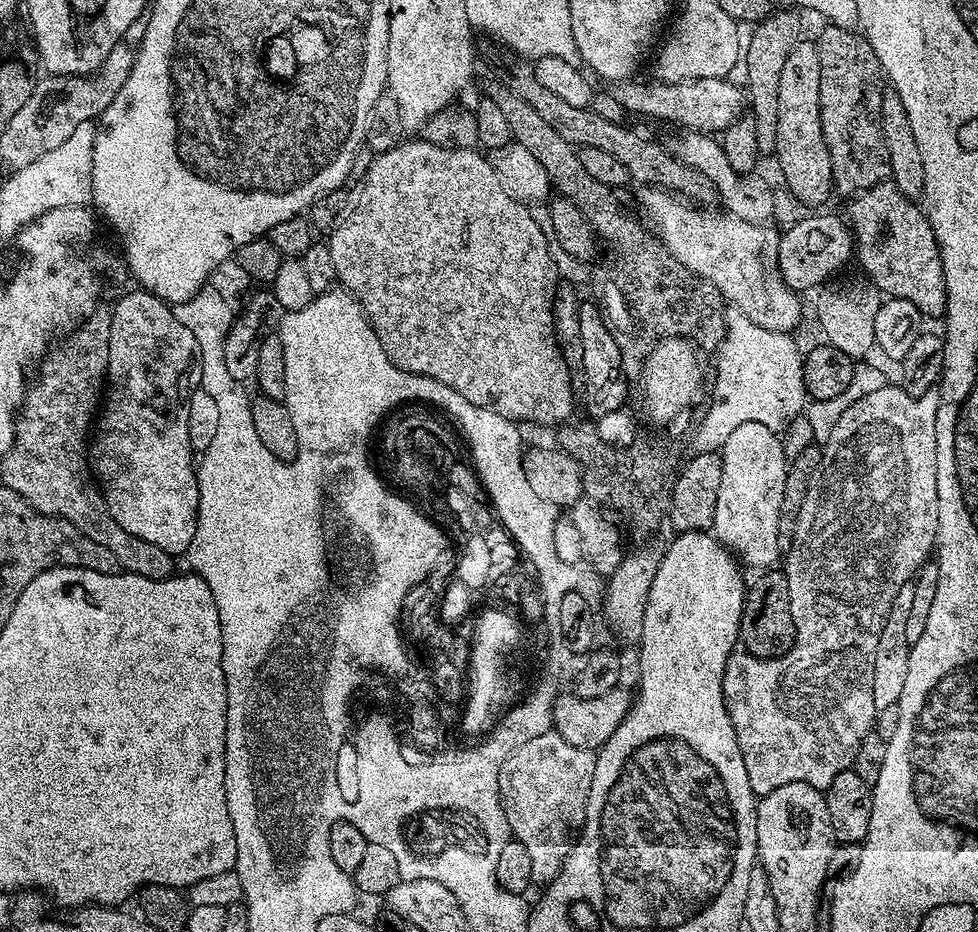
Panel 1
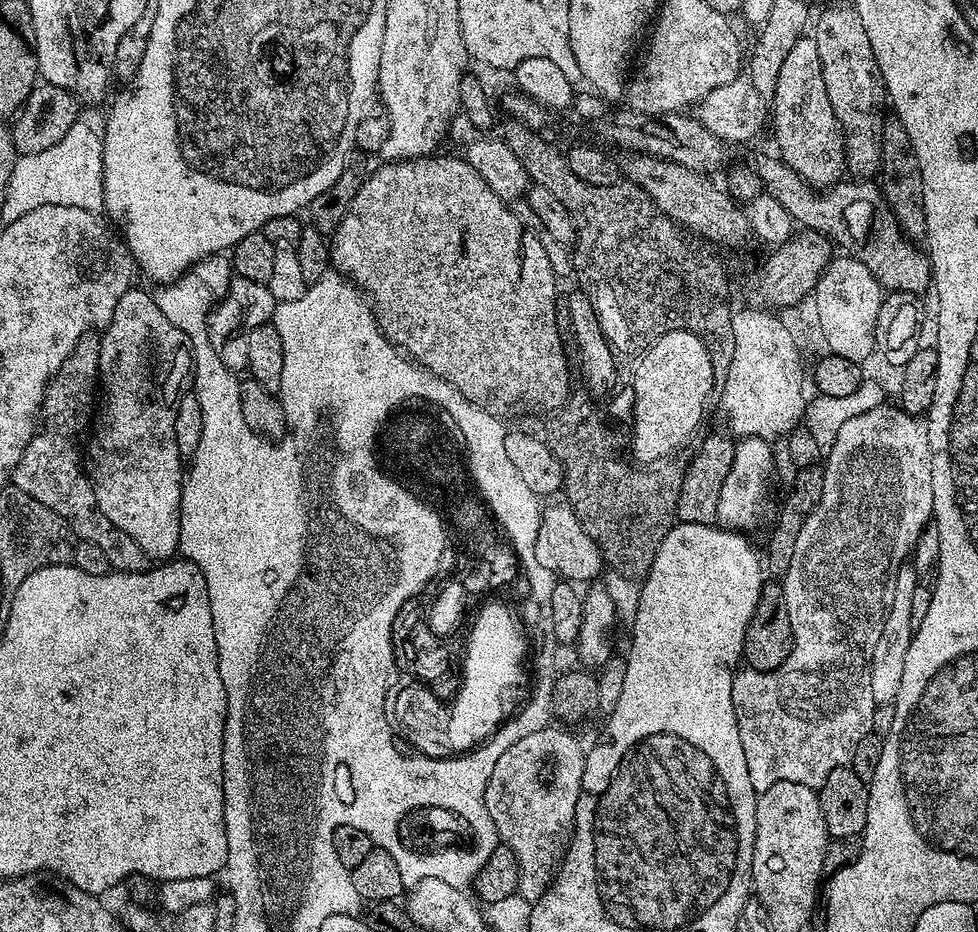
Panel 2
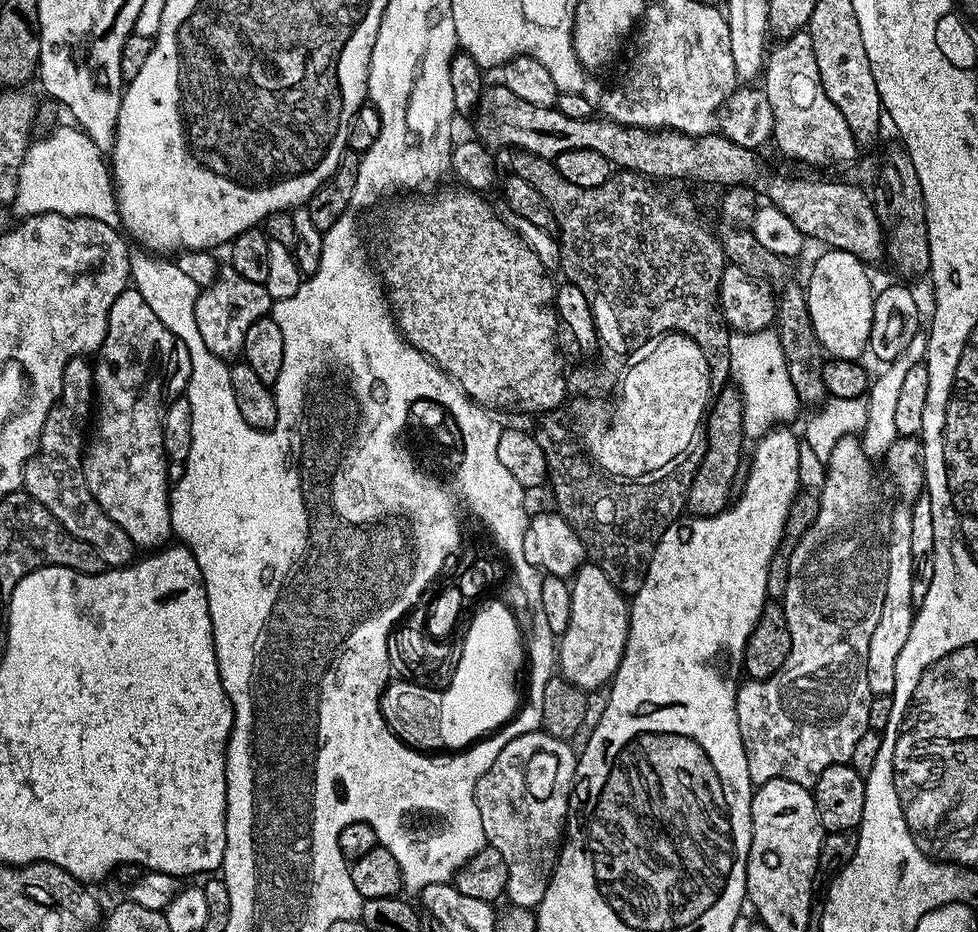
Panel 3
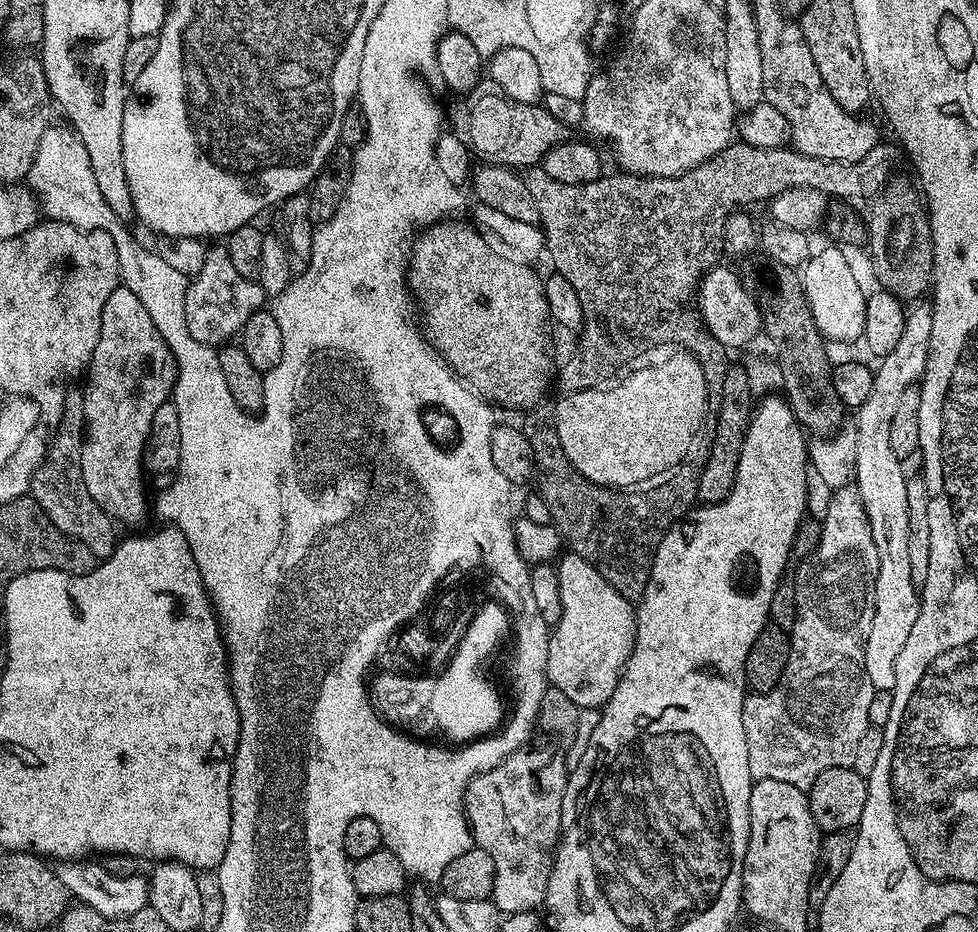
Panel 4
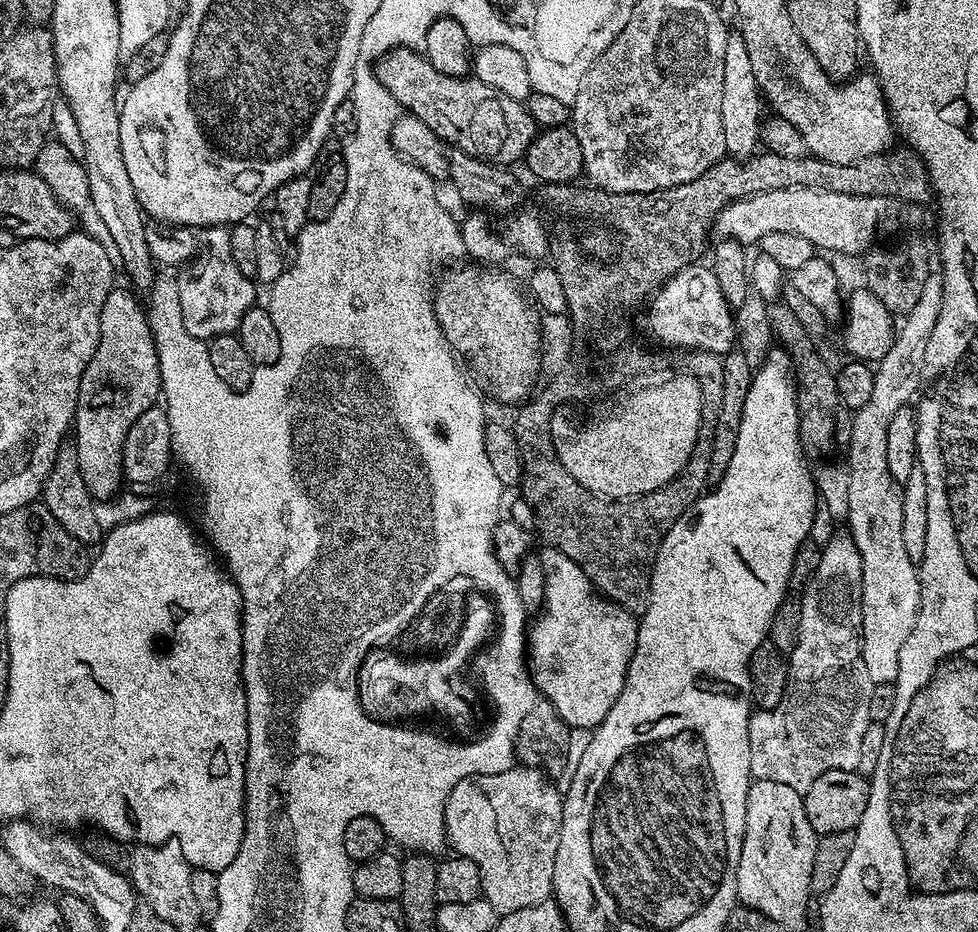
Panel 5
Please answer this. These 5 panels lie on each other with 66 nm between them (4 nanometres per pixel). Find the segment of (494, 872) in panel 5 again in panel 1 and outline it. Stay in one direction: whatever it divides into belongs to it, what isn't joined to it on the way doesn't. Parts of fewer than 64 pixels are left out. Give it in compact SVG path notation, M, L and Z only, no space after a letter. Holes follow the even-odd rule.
M554 730L538 738L530 738L530 742L522 742L522 746L513 748L506 762L502 762L498 786L500 800L504 804L504 813L508 819L508 830L515 840L526 846L526 854L530 854L532 879L537 885L540 883L540 886L546 886L560 873L576 837L584 827L595 765L595 755L589 749L570 746L570 742L563 740Z

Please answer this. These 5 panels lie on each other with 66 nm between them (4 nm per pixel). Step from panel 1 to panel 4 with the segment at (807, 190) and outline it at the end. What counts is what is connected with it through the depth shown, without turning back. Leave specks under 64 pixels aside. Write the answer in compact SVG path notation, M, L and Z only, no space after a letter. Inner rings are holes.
M779 7L759 9L756 12L756 29L758 30L758 50L762 56L762 93L763 99L772 104L790 122L792 138L791 147L806 154L810 158L837 160L838 162L858 162L858 158L866 158L870 150L881 139L880 132L868 120L860 120L859 115L847 112L826 90L822 82L822 74L818 74L818 66L814 66L814 58L810 58L810 46L802 38L799 23L793 22L780 11Z

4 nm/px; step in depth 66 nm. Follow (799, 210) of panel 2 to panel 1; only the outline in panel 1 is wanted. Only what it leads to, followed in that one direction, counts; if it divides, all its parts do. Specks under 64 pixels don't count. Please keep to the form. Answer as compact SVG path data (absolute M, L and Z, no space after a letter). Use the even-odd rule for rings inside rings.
M891 182L875 184L866 192L861 192L851 201L852 209L846 216L854 237L854 256L860 259L864 272L871 285L885 297L893 300L914 302L918 306L921 317L943 317L946 311L946 293L944 291L944 271L940 261L938 242L934 238L934 230L930 226L924 209L917 201L909 200L902 195L896 185Z

